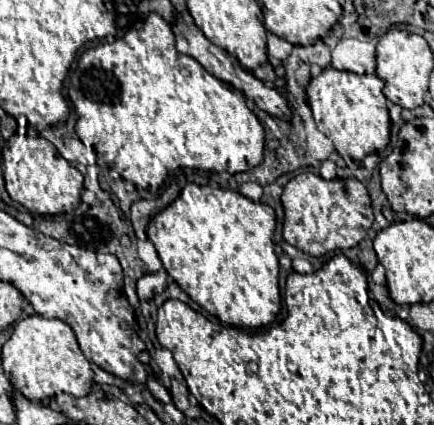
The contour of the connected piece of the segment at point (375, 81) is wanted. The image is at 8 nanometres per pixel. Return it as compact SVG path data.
M333 67L311 79L307 103L313 109L317 129L333 141L339 155L361 161L365 155L379 153L389 145L389 113L383 85L377 75L357 75Z

